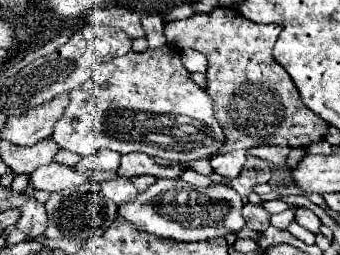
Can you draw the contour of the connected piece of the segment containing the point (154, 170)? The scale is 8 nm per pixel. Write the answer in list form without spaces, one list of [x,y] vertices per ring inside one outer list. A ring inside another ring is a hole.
[[[131,152],[131,154],[125,154],[121,158],[121,166],[119,166],[117,174],[121,178],[127,178],[127,180],[131,180],[135,176],[143,176],[143,174],[149,174],[149,176],[155,176],[155,178],[179,178],[187,168],[189,168],[189,164],[161,166],[153,158],[149,158],[147,154]]]

